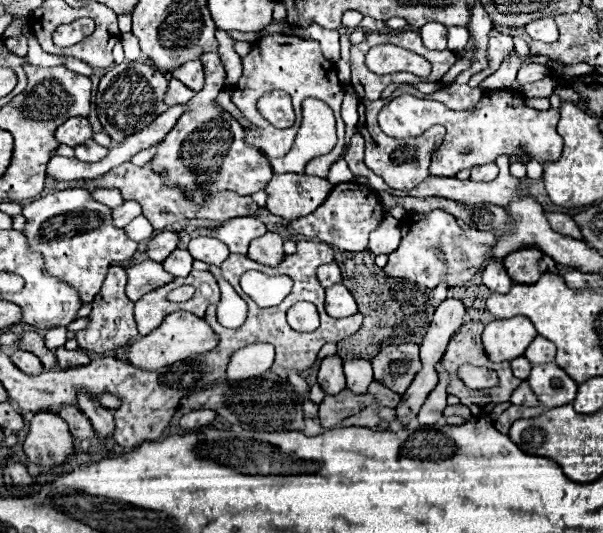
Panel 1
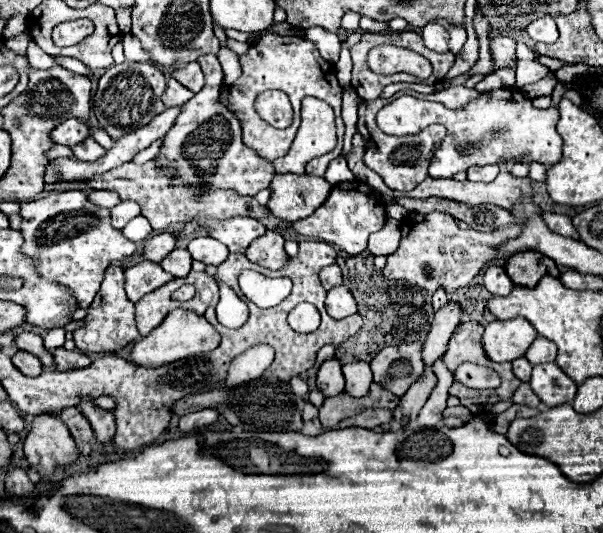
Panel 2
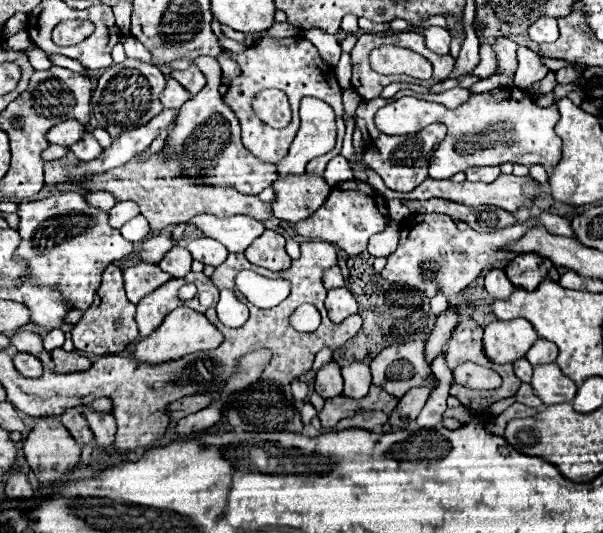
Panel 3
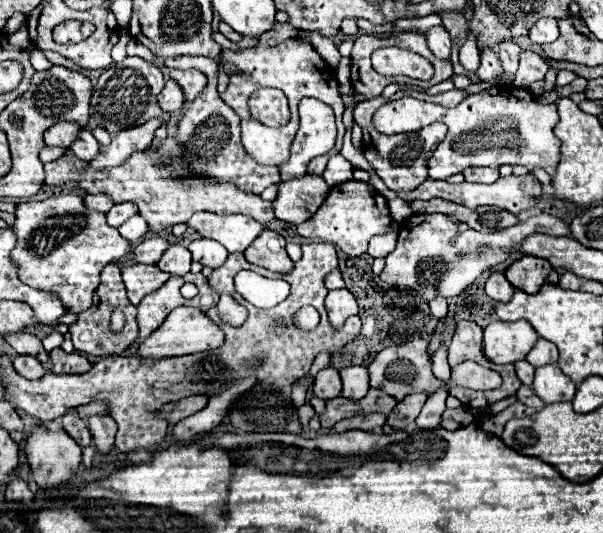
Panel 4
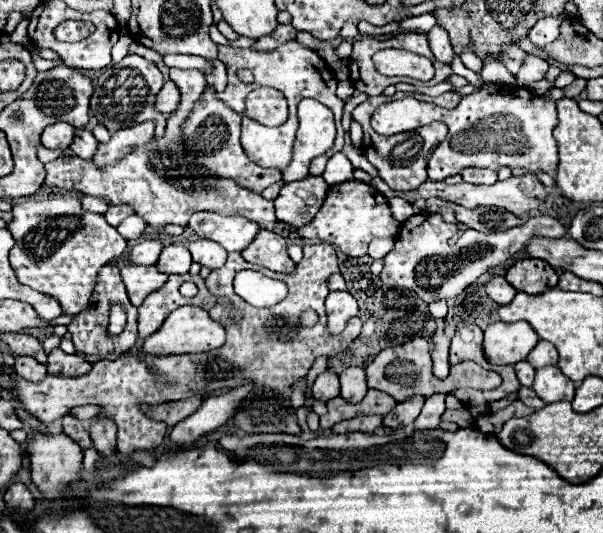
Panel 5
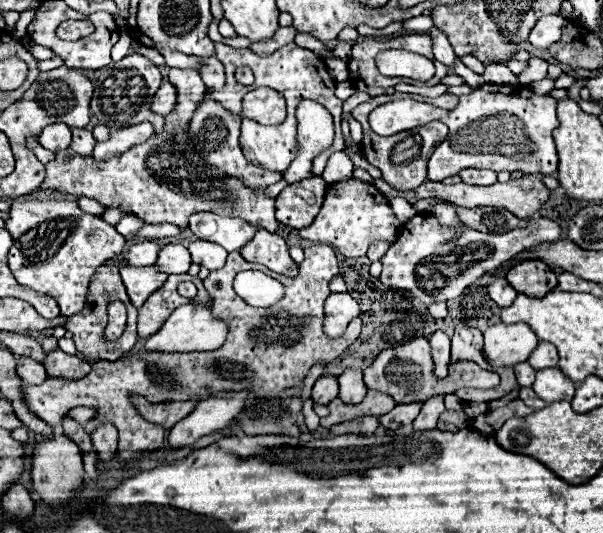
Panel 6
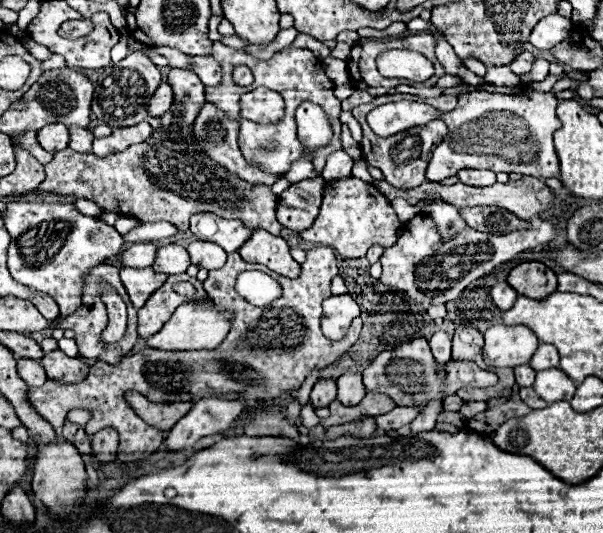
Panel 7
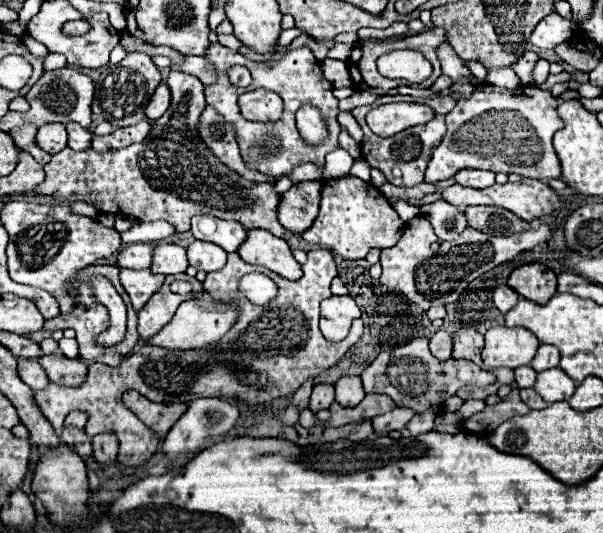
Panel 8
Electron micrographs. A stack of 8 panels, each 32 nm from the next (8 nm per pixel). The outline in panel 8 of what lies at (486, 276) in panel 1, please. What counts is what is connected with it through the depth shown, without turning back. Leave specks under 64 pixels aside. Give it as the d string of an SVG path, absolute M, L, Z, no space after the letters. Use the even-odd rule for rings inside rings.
M508 286L494 288L492 296L494 296L496 308L498 308L502 314L508 312L508 308L514 308L514 306L516 306L516 300L518 300L518 294L516 294L512 288L508 288Z

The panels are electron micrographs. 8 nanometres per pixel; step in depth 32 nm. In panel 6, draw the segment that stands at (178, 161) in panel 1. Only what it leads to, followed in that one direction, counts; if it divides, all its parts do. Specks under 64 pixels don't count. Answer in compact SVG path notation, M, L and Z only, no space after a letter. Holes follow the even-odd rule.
M162 48L160 54L166 58L166 66L170 66L170 68L198 68L200 66L200 62L198 62L196 56L172 52L168 48ZM204 98L204 102L198 106L192 122L190 122L190 138L194 140L196 150L202 154L204 160L208 160L210 166L222 170L228 176L234 176L238 180L242 180L246 186L250 188L266 188L278 180L282 180L282 174L278 172L270 172L270 170L262 170L260 166L250 164L240 146L238 146L238 136L240 136L240 116L232 116L228 110L224 110L218 102Z

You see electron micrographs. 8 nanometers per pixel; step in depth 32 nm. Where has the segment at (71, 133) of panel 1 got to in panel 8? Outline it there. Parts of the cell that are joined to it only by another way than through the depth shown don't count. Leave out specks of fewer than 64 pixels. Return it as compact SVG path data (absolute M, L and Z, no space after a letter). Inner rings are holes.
M56 122L44 124L38 128L34 142L40 150L44 150L48 154L56 154L62 148L66 148L66 128L62 124L56 124Z

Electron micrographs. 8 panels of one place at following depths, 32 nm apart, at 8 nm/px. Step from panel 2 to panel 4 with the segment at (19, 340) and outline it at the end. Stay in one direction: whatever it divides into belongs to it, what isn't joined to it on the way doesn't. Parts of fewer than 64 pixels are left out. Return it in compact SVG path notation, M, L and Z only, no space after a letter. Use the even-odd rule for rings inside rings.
M16 332L16 334L6 334L4 340L16 350L16 354L28 352L28 356L36 356L42 364L48 364L48 354L44 352L40 338L36 338L34 334Z

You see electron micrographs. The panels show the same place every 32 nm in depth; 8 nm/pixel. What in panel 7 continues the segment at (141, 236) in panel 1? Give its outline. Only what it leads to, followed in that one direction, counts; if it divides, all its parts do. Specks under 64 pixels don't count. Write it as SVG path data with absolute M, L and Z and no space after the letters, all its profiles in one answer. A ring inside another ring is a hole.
M122 216L122 218L116 220L114 228L116 228L120 234L126 234L126 232L130 232L132 228L136 228L136 226L140 226L140 224L142 224L142 222L136 220L136 218L126 218L126 216Z

